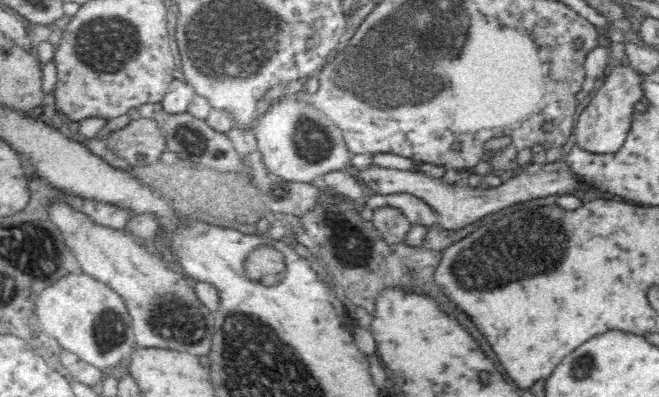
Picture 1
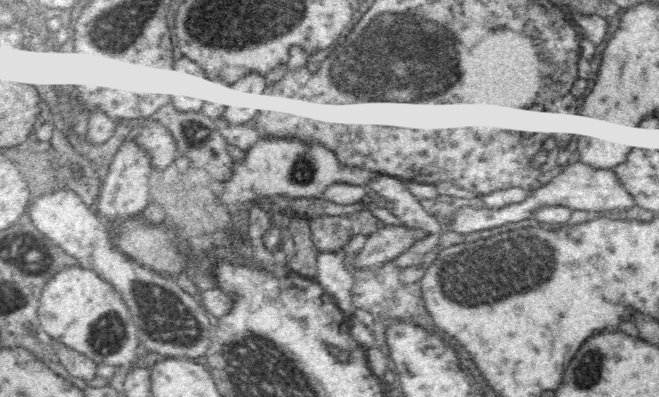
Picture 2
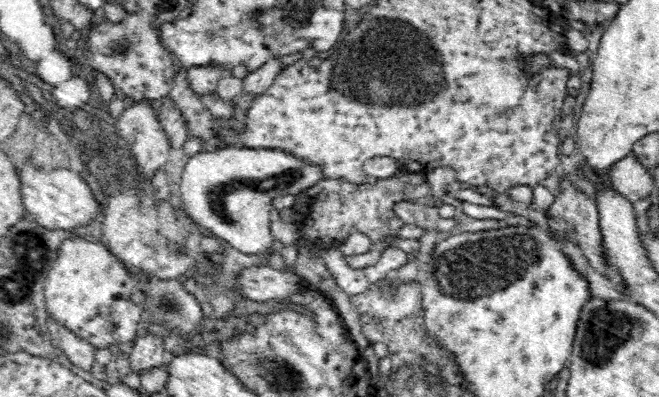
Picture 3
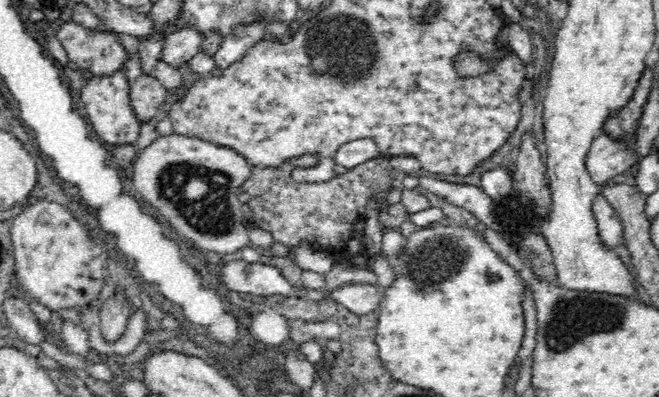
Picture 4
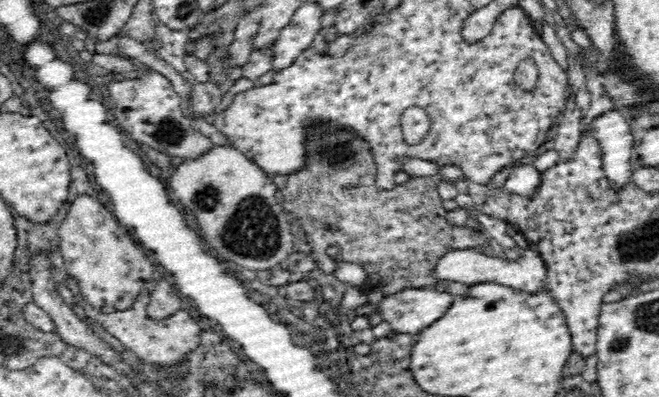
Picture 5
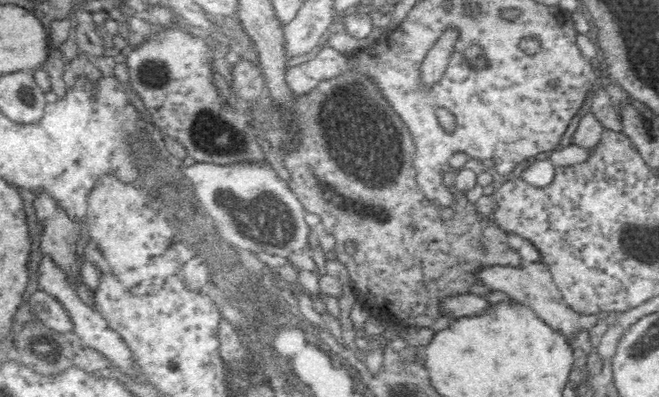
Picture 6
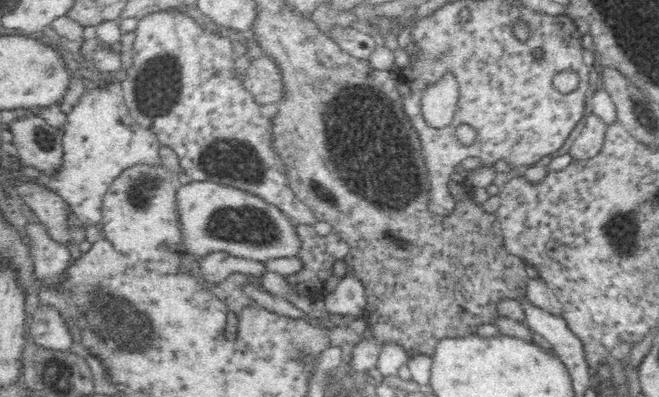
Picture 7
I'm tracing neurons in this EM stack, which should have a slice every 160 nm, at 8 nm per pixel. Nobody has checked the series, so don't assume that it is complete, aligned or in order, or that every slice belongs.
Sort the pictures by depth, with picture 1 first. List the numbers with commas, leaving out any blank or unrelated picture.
1, 2, 3, 4, 5, 6, 7

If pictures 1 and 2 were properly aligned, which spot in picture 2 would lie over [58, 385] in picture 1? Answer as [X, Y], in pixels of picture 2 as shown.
[57, 391]

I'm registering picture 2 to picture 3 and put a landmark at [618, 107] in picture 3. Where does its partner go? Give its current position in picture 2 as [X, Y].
[619, 100]

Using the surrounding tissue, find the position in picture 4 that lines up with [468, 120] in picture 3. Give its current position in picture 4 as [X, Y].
[427, 109]

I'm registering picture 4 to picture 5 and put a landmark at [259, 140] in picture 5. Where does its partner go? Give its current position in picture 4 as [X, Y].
[216, 127]

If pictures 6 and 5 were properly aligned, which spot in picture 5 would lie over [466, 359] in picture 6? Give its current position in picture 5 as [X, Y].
[448, 358]

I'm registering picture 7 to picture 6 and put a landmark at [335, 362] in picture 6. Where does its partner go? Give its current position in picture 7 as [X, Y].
[345, 373]

